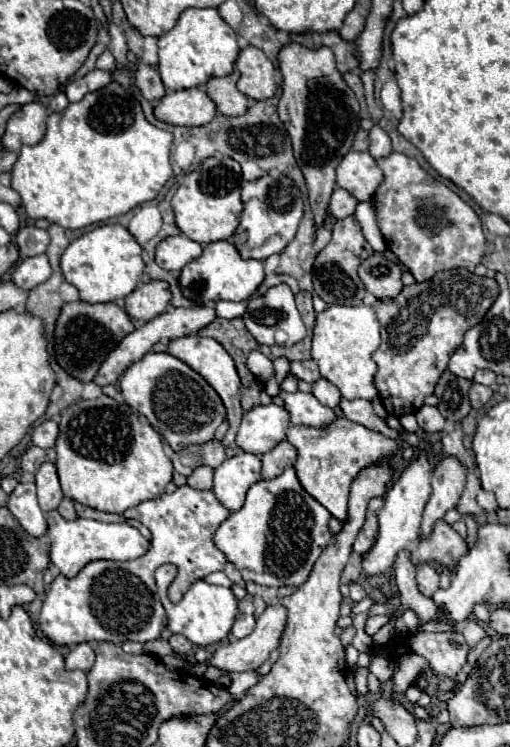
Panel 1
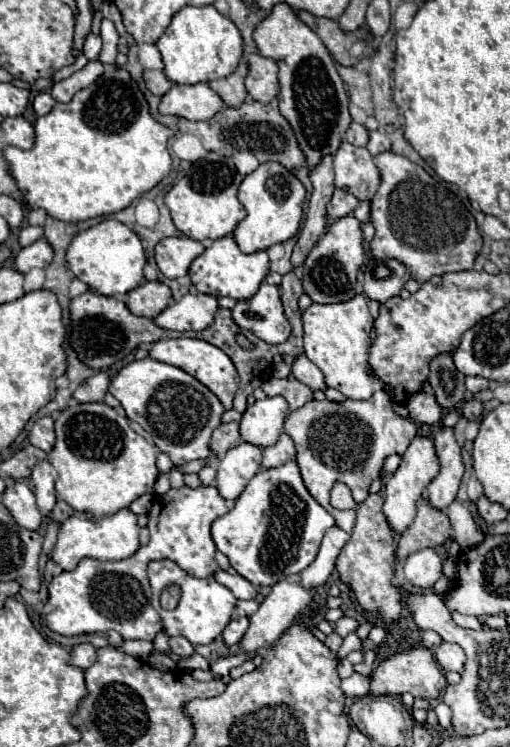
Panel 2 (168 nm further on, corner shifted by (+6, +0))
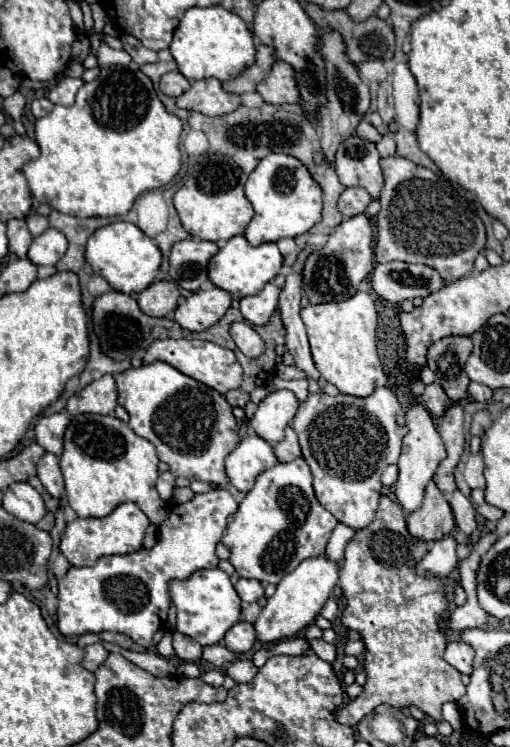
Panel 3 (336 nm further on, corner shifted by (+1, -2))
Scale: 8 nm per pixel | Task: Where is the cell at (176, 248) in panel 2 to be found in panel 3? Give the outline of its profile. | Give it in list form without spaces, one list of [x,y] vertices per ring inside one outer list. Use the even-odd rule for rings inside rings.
[[[187,238],[171,248],[169,256],[169,274],[185,290],[197,292],[199,286],[207,280],[207,264],[211,256],[219,250],[215,242],[201,238]]]

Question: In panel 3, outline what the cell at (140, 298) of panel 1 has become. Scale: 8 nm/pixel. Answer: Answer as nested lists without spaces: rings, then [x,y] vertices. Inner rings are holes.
[[[153,282],[149,288],[145,288],[139,296],[139,308],[141,312],[145,312],[147,316],[153,318],[163,318],[169,316],[175,308],[177,308],[177,300],[179,300],[179,290],[175,282]]]

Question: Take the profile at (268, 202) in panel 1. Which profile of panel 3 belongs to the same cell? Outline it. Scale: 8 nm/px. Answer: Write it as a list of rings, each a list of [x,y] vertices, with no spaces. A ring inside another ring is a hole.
[[[289,154],[265,156],[249,174],[245,196],[255,208],[255,216],[245,230],[245,238],[251,246],[277,242],[281,238],[295,238],[321,220],[321,188],[311,178],[307,168]]]

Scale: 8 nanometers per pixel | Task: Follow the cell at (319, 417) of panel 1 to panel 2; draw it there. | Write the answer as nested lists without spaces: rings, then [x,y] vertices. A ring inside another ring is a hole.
[[[268,378],[262,384],[262,390],[266,392],[266,396],[284,396],[286,402],[290,404],[290,410],[298,410],[302,408],[306,402],[312,400],[312,390],[298,382],[298,380],[278,380],[278,378]]]

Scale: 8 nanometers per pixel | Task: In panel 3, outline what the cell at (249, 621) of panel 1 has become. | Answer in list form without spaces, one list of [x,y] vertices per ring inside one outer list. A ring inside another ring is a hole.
[[[237,622],[227,634],[225,634],[225,646],[231,652],[243,654],[249,652],[255,642],[255,628],[249,622]]]

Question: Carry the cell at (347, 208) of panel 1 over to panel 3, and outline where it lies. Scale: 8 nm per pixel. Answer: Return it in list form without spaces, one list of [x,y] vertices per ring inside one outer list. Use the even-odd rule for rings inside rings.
[[[345,188],[343,194],[339,196],[337,208],[343,216],[351,218],[357,214],[363,214],[365,208],[369,206],[369,202],[371,202],[371,196],[363,188]]]

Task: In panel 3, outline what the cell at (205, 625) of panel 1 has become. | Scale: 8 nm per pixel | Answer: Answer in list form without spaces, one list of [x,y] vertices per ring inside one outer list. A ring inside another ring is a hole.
[[[219,568],[199,570],[187,580],[171,580],[169,594],[171,604],[177,608],[177,632],[197,640],[201,646],[221,642],[225,632],[239,622],[241,598],[233,588],[231,578]]]

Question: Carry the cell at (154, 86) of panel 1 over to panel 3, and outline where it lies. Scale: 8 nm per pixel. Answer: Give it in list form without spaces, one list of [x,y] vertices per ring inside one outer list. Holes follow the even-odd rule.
[[[173,70],[173,72],[167,72],[167,74],[161,76],[159,90],[161,90],[165,96],[177,98],[177,96],[181,96],[181,94],[189,88],[189,84],[191,84],[191,82],[189,82],[183,74],[179,74],[177,70]]]

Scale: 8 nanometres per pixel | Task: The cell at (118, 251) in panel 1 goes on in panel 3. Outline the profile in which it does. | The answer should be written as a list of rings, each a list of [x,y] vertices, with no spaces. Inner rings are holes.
[[[113,222],[93,232],[85,248],[85,260],[91,266],[93,274],[103,276],[113,290],[123,294],[139,294],[155,280],[161,266],[161,252],[155,242],[145,236],[135,224]]]

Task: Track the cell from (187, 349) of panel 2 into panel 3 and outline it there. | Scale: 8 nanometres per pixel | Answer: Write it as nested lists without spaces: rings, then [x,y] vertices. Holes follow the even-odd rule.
[[[155,340],[149,348],[147,354],[143,356],[145,364],[151,364],[155,360],[163,360],[171,364],[173,368],[179,368],[179,372],[187,372],[187,376],[195,376],[195,380],[207,384],[209,388],[215,388],[219,394],[227,394],[229,390],[235,390],[243,382],[243,370],[241,364],[237,362],[233,350],[223,348],[213,342],[205,340]]]

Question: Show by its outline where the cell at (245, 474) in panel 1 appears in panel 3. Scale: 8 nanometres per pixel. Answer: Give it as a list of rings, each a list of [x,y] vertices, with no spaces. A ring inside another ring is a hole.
[[[255,434],[245,436],[225,460],[229,482],[239,492],[249,492],[253,488],[255,478],[275,464],[277,458],[273,446]]]

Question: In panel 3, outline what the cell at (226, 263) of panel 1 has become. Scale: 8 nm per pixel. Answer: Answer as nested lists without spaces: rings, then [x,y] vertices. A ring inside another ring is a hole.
[[[233,236],[211,258],[207,272],[209,272],[211,284],[223,288],[225,292],[229,292],[233,296],[239,294],[239,298],[243,298],[243,296],[259,294],[263,290],[263,286],[279,274],[281,266],[283,266],[283,256],[281,256],[277,244],[271,242],[271,244],[261,244],[261,246],[249,246],[249,242],[243,236]]]

